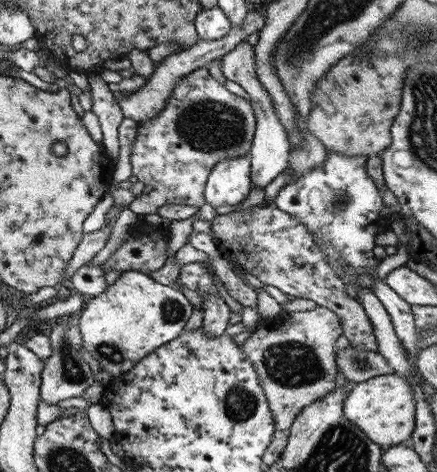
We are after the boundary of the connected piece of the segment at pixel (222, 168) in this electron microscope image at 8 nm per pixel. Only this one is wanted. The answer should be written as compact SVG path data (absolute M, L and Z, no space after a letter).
M244 154L240 157L226 158L217 161L208 174L206 183L203 187L203 198L212 208L220 205L234 205L242 201L251 189L250 179L250 160Z

